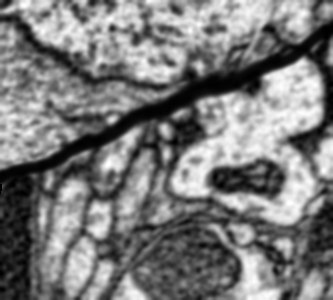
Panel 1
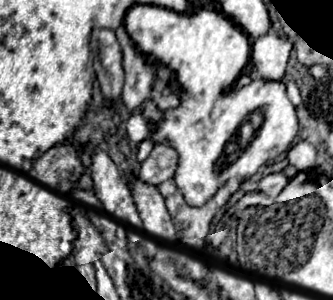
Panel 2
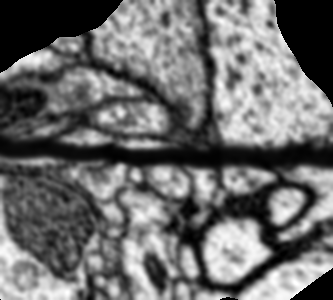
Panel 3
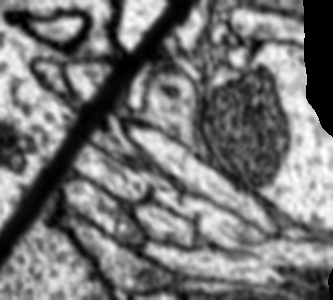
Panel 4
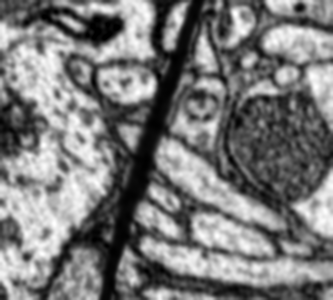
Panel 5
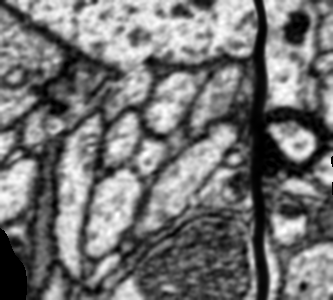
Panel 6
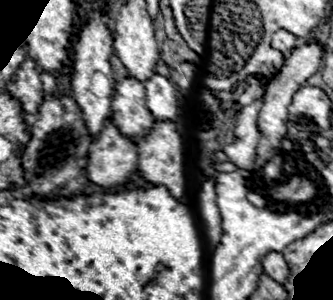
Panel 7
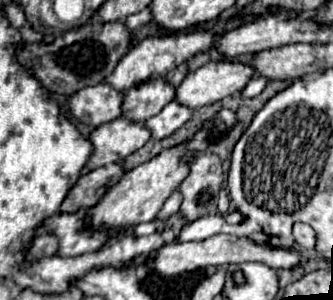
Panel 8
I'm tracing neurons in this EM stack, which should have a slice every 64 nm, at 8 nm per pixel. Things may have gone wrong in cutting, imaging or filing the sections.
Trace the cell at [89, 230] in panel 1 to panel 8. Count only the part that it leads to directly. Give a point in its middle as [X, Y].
[172, 116]

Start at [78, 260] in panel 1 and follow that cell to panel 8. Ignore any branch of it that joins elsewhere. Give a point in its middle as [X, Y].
[218, 78]

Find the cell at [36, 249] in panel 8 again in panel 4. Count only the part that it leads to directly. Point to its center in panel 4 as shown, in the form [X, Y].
[51, 73]

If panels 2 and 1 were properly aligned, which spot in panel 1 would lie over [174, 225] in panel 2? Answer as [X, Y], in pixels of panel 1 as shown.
[149, 192]

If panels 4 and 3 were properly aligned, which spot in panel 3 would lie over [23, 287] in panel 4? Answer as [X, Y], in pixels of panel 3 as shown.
[170, 0]

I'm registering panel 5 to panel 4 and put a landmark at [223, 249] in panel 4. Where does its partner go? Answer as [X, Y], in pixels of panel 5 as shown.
[224, 253]

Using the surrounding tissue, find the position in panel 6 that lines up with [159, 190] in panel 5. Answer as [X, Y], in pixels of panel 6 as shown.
[150, 160]

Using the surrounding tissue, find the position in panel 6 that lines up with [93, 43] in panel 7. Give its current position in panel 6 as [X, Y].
[74, 179]

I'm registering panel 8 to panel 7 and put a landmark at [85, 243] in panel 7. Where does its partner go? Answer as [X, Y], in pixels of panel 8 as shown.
[9, 102]

